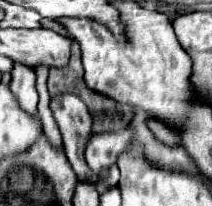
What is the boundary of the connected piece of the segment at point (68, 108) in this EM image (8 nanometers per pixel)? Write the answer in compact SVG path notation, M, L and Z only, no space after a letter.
M61 94L51 98L51 112L59 124L65 142L65 154L79 180L97 180L85 162L85 144L93 134L93 116L77 94Z

